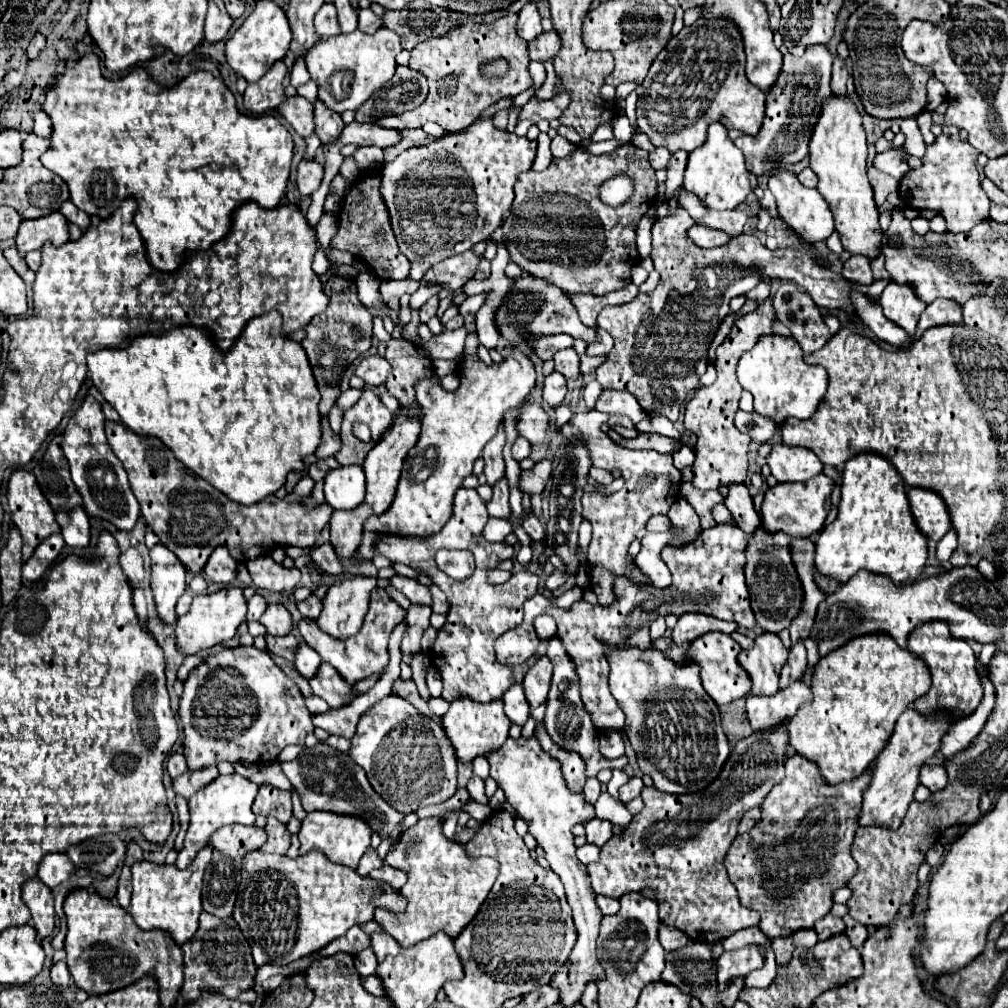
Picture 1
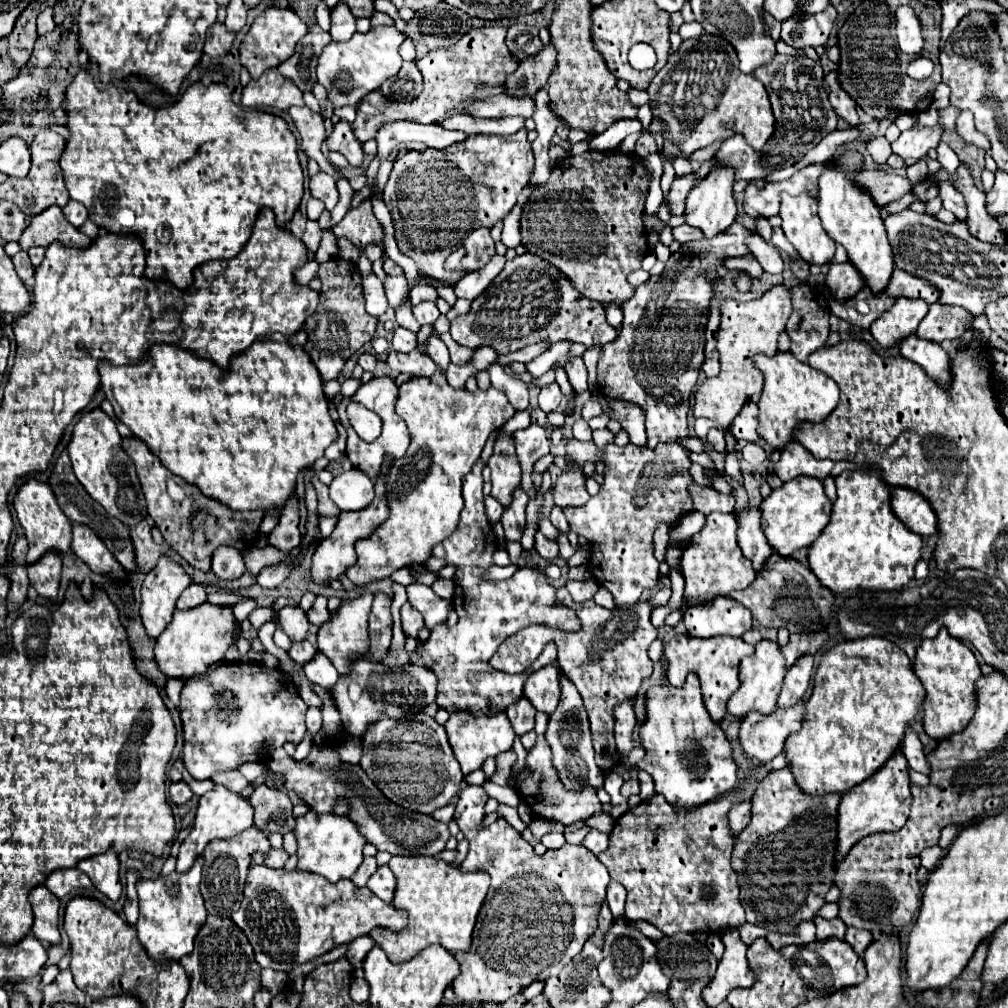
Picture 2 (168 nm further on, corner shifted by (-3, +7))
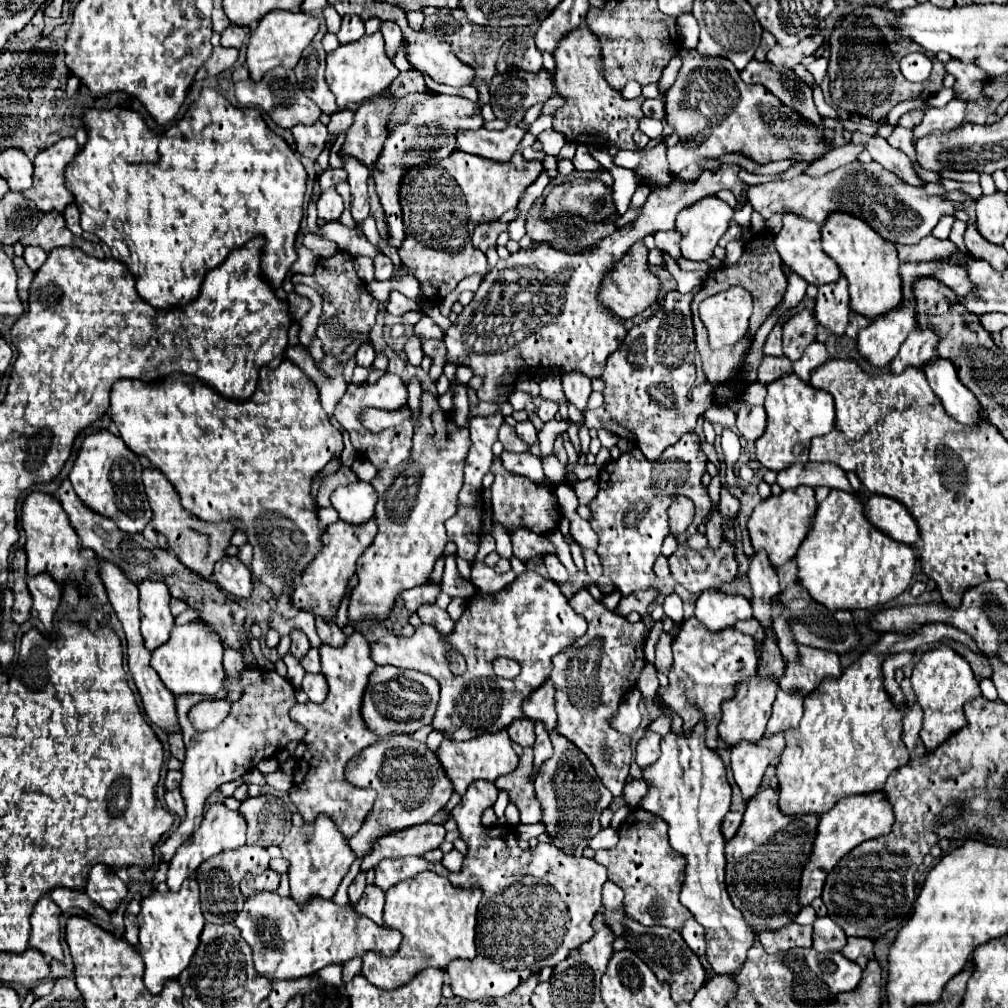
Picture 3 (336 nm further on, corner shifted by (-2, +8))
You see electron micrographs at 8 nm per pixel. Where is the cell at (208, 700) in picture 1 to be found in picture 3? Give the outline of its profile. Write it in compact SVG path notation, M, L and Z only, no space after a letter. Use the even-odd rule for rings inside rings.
M246 669L242 671L242 685L244 695L238 703L230 705L230 713L226 719L216 727L208 731L198 731L192 727L188 719L188 711L204 701L204 695L182 695L176 699L178 719L184 731L184 745L186 745L186 759L182 763L182 783L180 793L186 803L186 817L178 825L178 829L164 839L160 845L162 861L170 861L176 849L200 827L204 817L204 805L206 799L224 783L234 781L236 777L242 777L244 773L256 769L258 761L274 757L278 749L284 749L288 741L302 739L304 727L300 723L294 723L288 715L290 707L296 703L294 699L294 687L288 679L280 677L278 673L268 673L262 669Z

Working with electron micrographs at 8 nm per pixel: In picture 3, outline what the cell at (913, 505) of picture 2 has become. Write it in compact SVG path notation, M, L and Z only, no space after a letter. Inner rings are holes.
M870 495L864 505L864 513L868 515L868 519L872 519L874 527L880 527L884 531L884 535L892 535L892 539L908 545L918 543L920 533L916 521L902 503L884 495Z

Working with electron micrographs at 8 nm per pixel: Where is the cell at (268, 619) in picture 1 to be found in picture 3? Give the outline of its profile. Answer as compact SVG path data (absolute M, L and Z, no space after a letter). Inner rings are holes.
M292 631L292 647L290 647L290 653L300 661L310 649L310 643L306 639L306 635L302 631Z

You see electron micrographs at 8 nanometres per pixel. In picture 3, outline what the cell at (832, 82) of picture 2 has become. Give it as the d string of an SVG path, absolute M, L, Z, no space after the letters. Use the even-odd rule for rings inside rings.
M854 133L852 141L854 143L864 143L866 151L872 155L874 161L878 161L888 171L896 173L900 179L908 181L910 185L914 185L914 187L924 187L926 185L926 181L922 181L918 177L912 159L906 153L902 153L900 149L894 149L888 143L884 143L882 137L870 137L870 135L864 135L864 133Z

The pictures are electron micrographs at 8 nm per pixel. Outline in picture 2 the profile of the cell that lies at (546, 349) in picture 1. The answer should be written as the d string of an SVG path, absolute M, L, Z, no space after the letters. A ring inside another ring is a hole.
M541 342L541 344L531 344L531 346L525 346L525 348L517 350L517 352L507 354L507 356L499 356L497 362L499 362L499 364L509 364L509 362L517 360L517 362L527 364L527 362L535 360L539 354L543 354L545 350L549 350L549 344L545 344L545 342Z

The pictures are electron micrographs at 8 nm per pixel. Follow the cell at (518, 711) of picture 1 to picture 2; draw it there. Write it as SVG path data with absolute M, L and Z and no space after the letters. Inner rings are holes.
M521 698L517 700L517 704L509 706L507 708L507 716L515 728L515 734L517 736L523 736L525 732L529 732L533 728L533 722L535 722L535 708L533 704L529 704L529 700Z

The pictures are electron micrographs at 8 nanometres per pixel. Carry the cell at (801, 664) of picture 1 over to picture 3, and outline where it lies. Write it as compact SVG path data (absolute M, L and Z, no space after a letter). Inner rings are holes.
M778 691L778 697L776 697L774 709L772 709L772 717L770 717L768 725L766 725L764 737L772 737L776 733L798 727L800 719L802 719L800 695L790 695L790 693Z

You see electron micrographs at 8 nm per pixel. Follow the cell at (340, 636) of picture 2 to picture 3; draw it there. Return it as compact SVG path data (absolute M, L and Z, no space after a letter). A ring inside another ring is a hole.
M360 633L348 637L346 645L338 649L322 645L320 659L322 659L322 673L330 687L326 701L320 705L314 703L294 705L290 711L290 717L306 727L306 735L302 739L306 751L302 759L296 763L294 785L288 789L288 795L290 801L296 805L298 813L302 815L304 823L314 823L318 815L328 815L332 821L336 821L338 831L346 839L350 839L360 831L362 821L372 808L377 795L372 789L352 787L344 779L344 767L348 759L352 759L364 747L380 739L378 735L368 731L360 715L362 695L368 687L368 677L374 671L376 663L370 659L370 645Z

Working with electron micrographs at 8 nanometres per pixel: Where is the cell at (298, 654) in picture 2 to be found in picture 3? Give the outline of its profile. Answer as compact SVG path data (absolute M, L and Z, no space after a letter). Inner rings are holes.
M310 649L308 655L300 663L302 663L302 667L308 673L320 673L320 655L318 655L318 649Z

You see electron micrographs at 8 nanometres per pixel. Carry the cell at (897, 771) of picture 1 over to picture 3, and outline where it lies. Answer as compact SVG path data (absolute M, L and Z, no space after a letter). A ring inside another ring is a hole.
M882 793L852 795L852 797L840 799L840 803L836 803L832 811L824 813L818 823L816 847L812 847L812 859L808 867L804 867L804 875L800 877L800 903L810 905L816 897L820 897L824 879L832 871L832 867L838 863L838 859L842 859L850 849L854 849L862 841L888 835L892 823L894 823L894 813Z

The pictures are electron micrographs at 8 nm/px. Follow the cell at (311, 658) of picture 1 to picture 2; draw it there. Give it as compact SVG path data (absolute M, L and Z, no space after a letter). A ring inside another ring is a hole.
M317 652L317 656L309 664L303 666L303 670L305 670L305 674L307 674L307 678L311 682L323 686L325 690L329 690L339 678L339 674L333 668L333 664L329 664L329 658L321 656L321 652Z

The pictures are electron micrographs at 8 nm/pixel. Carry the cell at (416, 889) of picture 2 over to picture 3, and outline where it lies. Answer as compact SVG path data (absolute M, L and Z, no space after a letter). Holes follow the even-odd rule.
M424 871L386 891L384 925L402 933L402 945L394 957L364 953L362 975L380 989L396 989L416 977L422 969L446 969L452 959L472 959L476 955L476 909L480 889L456 889L446 877Z

